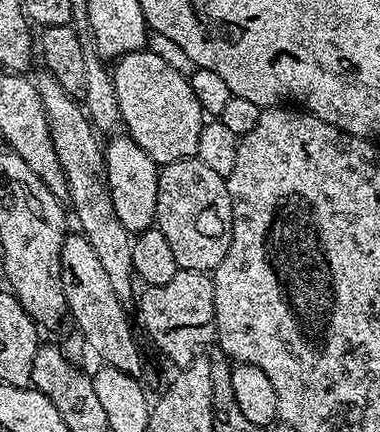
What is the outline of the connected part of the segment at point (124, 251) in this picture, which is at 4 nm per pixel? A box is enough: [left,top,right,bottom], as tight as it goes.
[35,69,139,314]

